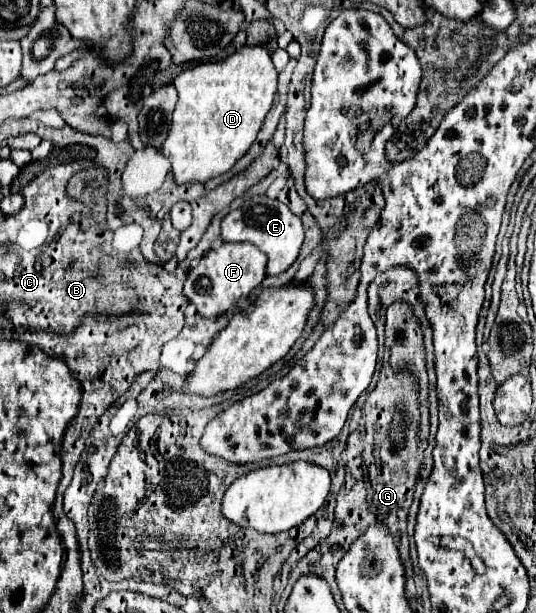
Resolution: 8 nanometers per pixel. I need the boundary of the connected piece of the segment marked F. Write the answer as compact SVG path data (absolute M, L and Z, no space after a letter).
M223 243L207 251L199 263L189 271L185 281L185 297L197 307L197 313L211 319L223 315L247 297L265 279L265 255L251 243Z

